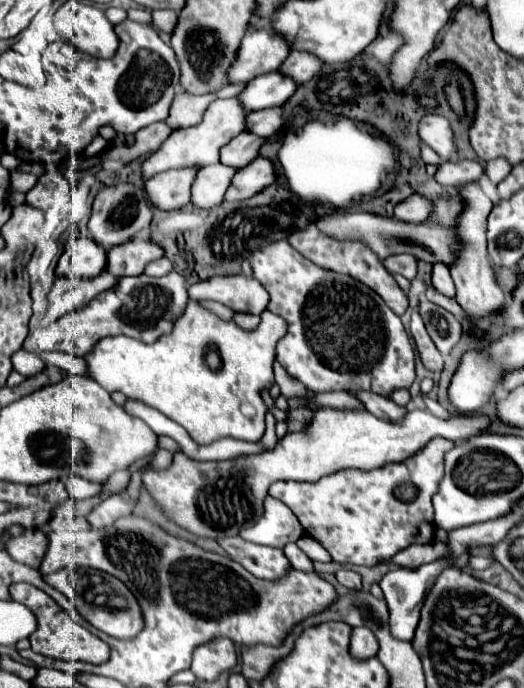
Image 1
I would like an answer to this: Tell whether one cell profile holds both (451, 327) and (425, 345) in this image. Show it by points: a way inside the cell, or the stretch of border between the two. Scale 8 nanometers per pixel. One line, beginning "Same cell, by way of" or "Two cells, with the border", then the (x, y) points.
Two cells, with the border (417, 309), (422, 316), (431, 340), (435, 343), (436, 349), (444, 356)

